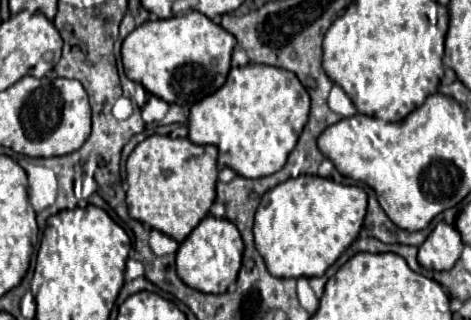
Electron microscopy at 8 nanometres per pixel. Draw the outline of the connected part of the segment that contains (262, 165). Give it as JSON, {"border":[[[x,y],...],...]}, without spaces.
{"border":[[[248,63],[244,67],[232,67],[226,83],[218,91],[214,91],[212,95],[204,97],[202,101],[190,107],[188,139],[196,145],[208,145],[208,143],[216,145],[220,165],[234,169],[242,177],[258,179],[272,175],[286,165],[288,155],[296,147],[296,141],[308,121],[308,113],[310,113],[310,95],[292,71],[272,65]]]}

